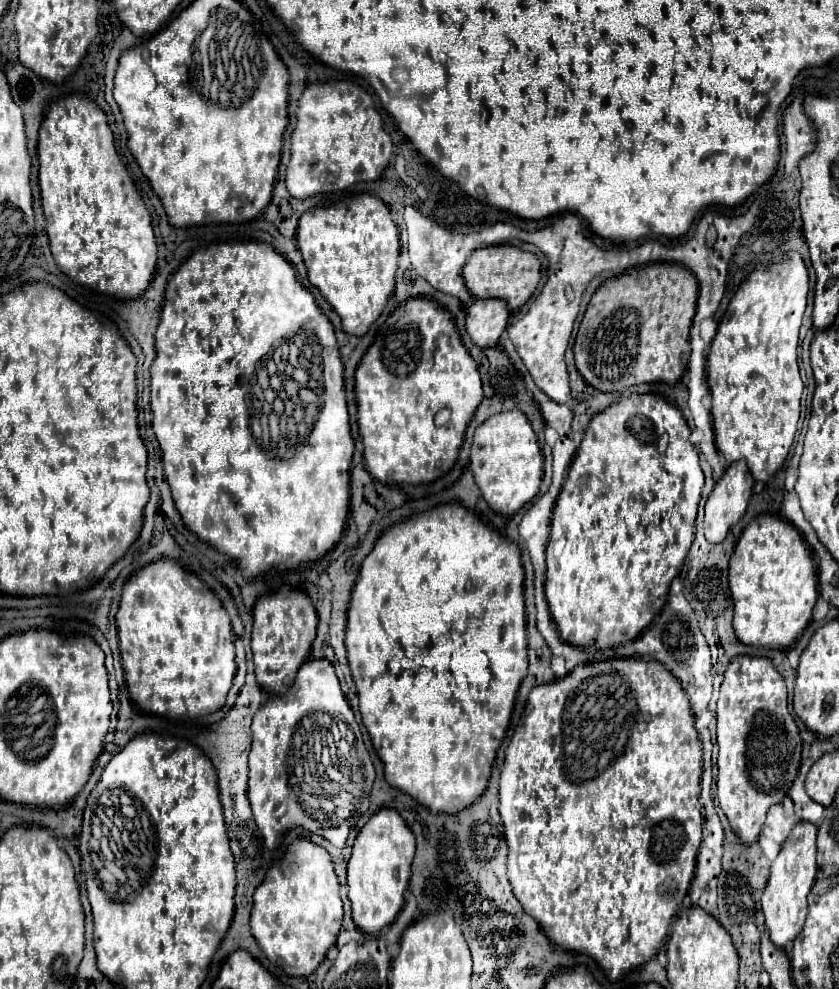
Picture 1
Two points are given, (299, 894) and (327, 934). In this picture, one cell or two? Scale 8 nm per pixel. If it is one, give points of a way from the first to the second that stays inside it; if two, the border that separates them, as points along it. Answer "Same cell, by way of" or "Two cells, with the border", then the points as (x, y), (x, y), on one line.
Same cell, by way of (315, 915)

